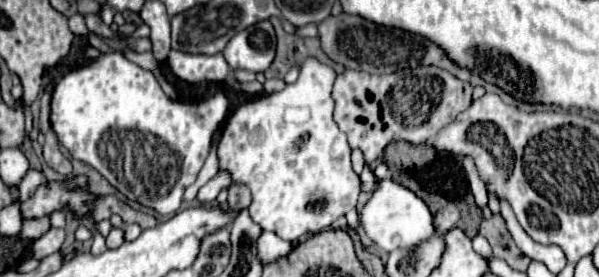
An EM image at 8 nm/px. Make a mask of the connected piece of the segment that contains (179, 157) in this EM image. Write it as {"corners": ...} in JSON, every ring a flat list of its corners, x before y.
{"corners":[[97,53,91,63,69,71,55,85,51,99,51,127,73,159,95,167,127,199,151,207,161,215,171,215,179,209,183,191,197,179,199,169,205,165,213,135,227,117,227,107,229,101,221,91,201,101,169,99,151,71,141,69,121,53]]}

